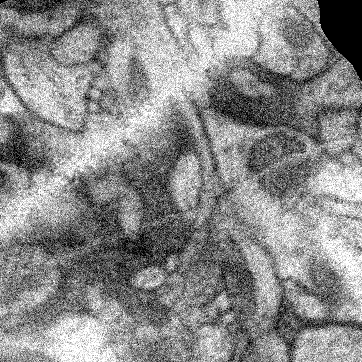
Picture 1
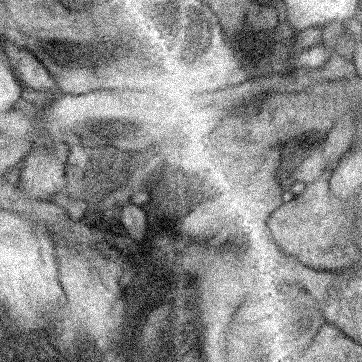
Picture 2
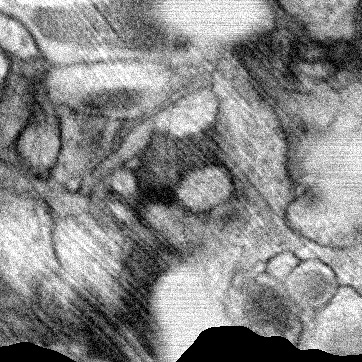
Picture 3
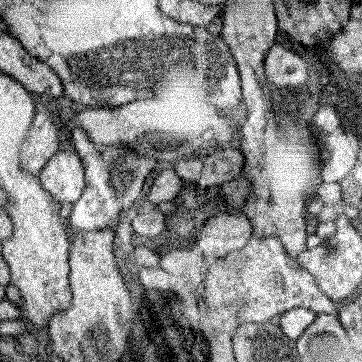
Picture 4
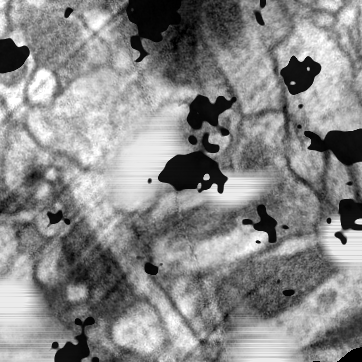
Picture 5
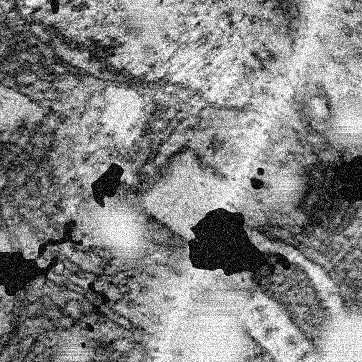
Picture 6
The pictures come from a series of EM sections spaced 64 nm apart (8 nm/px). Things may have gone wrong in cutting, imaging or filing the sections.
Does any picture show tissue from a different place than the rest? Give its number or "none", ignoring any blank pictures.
6

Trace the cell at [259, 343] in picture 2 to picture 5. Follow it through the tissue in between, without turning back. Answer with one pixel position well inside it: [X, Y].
[63, 41]

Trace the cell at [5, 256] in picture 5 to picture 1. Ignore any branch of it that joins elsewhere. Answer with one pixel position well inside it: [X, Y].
[75, 46]

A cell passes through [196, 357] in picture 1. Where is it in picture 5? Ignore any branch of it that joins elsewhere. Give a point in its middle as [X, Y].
[306, 157]

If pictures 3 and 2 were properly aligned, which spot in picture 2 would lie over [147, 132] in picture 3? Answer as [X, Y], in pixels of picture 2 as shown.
[157, 167]

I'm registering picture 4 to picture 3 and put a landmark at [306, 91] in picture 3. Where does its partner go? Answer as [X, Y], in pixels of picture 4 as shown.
[327, 141]

